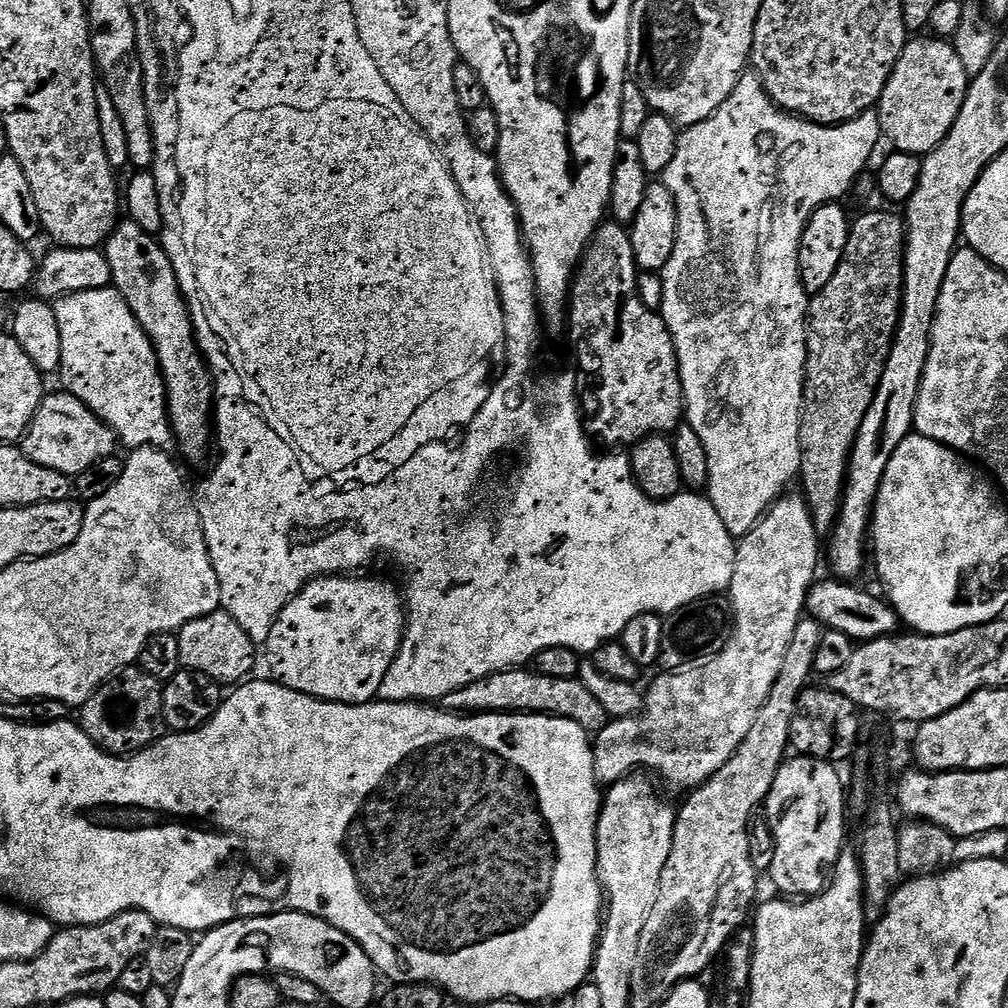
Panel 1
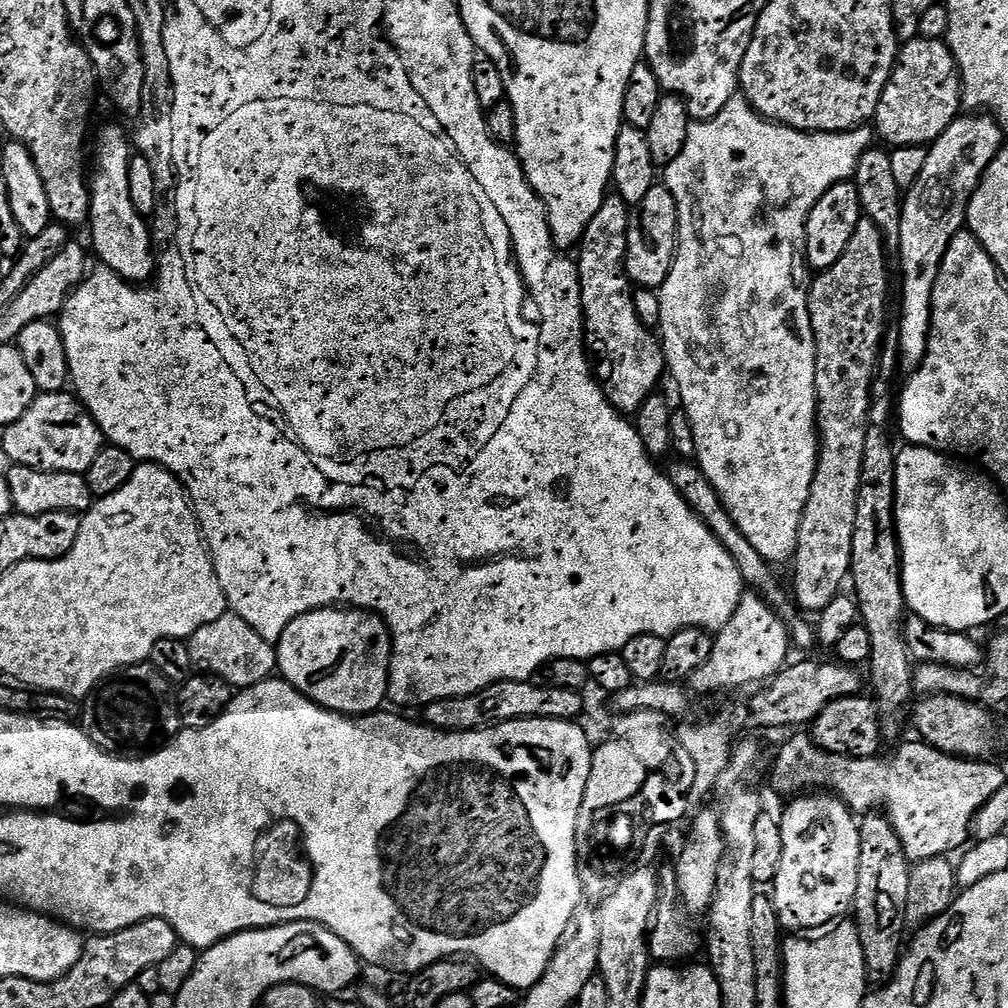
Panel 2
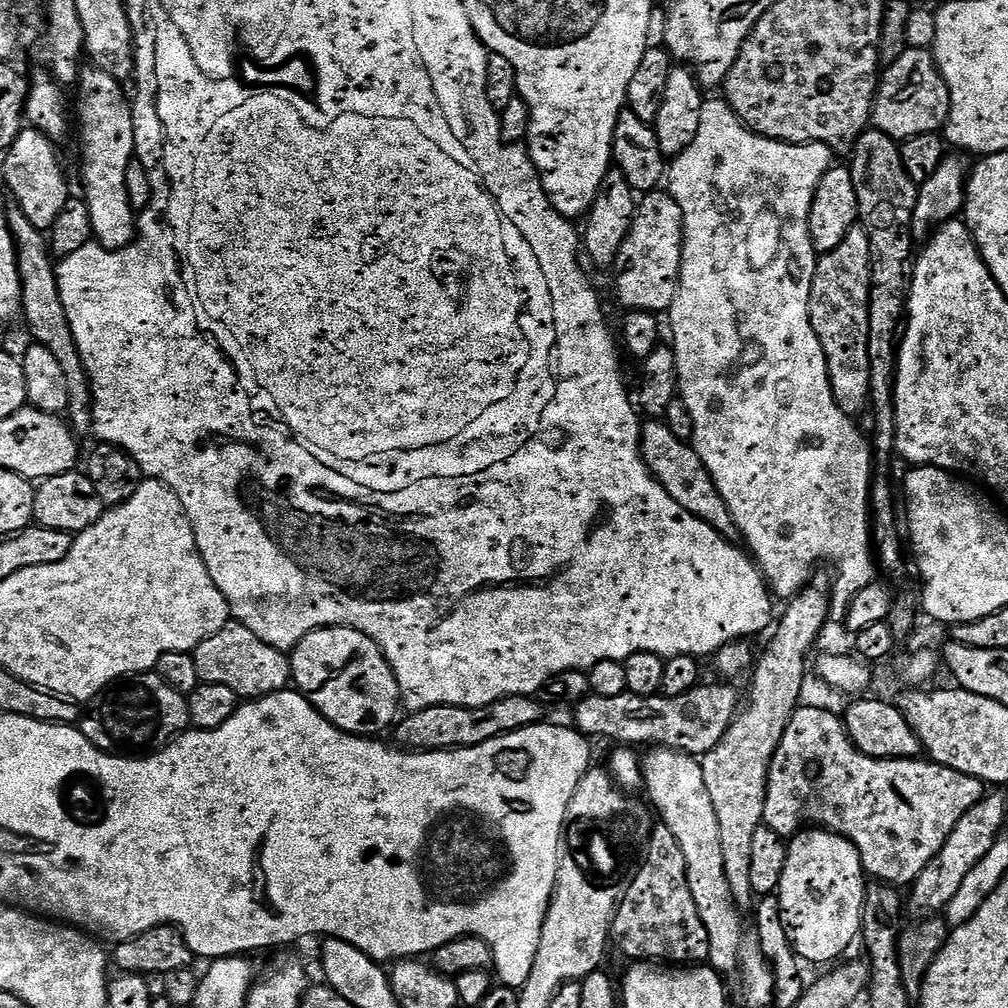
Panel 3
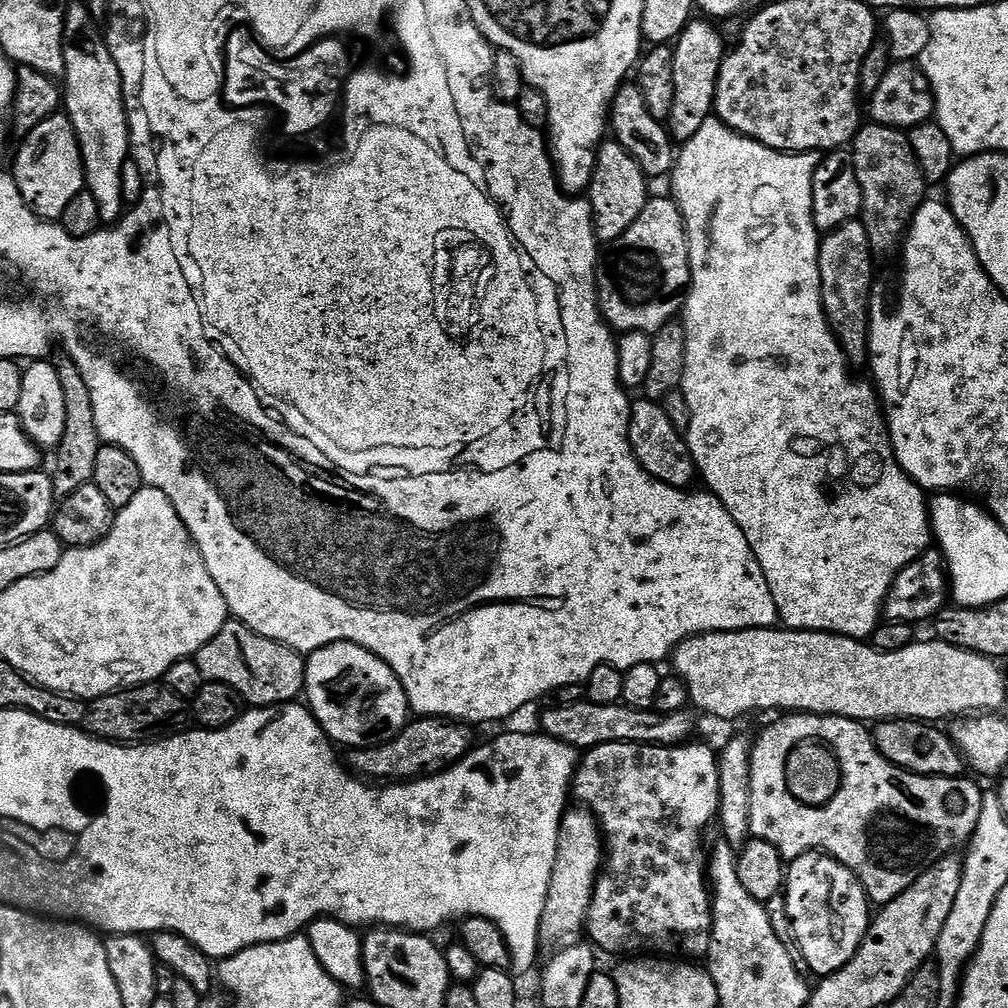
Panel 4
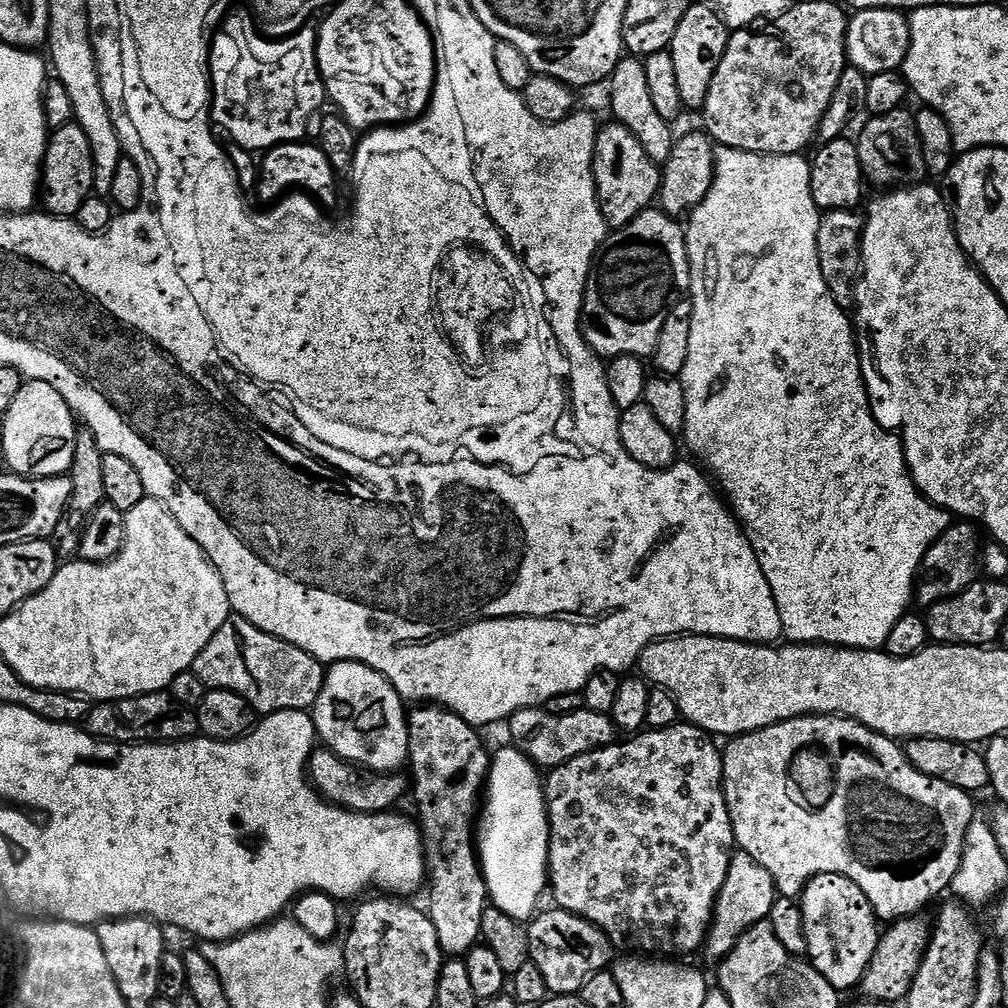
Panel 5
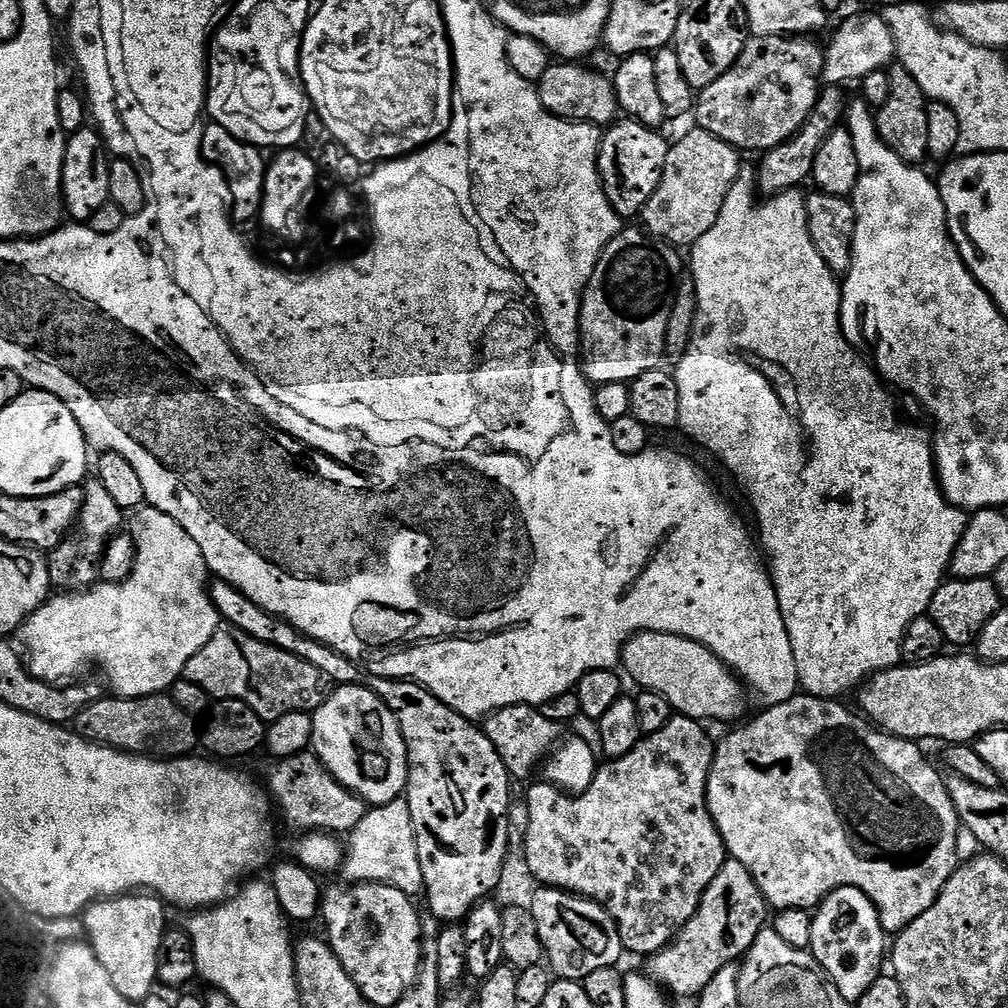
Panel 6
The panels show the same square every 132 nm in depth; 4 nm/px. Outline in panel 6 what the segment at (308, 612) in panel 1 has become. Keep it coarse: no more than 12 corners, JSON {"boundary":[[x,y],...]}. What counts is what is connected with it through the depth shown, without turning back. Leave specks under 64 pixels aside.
{"boundary":[[363,683],[311,713],[311,751],[375,806],[403,797],[406,742]]}

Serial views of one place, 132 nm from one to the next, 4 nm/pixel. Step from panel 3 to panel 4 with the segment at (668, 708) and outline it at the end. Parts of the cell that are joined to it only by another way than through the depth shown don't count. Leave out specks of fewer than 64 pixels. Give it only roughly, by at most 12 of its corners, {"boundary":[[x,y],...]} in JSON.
{"boundary":[[549,707],[543,735],[577,750],[683,744],[691,711]]}

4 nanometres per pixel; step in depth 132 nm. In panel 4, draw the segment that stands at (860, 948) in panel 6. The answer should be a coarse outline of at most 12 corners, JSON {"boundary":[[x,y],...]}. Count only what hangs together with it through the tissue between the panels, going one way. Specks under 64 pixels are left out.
{"boundary":[[833,856],[786,868],[783,898],[807,971],[842,970],[870,901]]}

